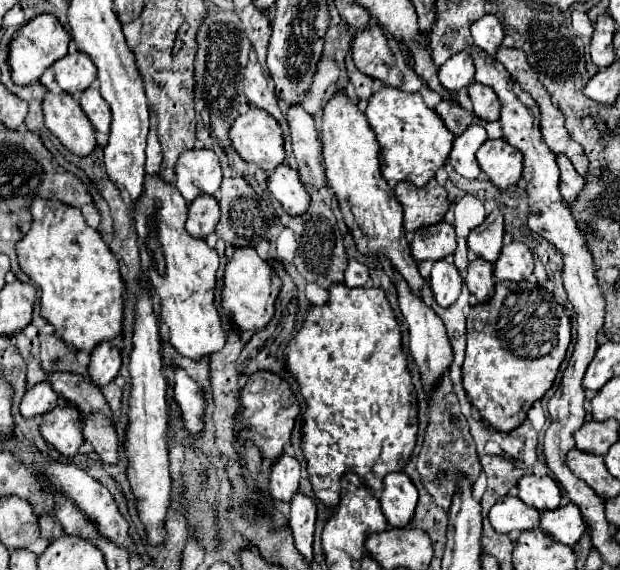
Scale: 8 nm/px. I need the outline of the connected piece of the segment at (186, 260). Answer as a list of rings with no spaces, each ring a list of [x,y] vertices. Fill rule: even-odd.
[[[151,176],[145,182],[143,196],[135,202],[137,208],[143,208],[151,218],[155,210],[155,200],[161,202],[157,210],[157,238],[163,248],[163,256],[167,262],[165,276],[159,276],[155,270],[149,272],[149,278],[155,286],[155,292],[161,302],[161,318],[171,330],[173,348],[191,360],[201,360],[213,352],[219,352],[225,346],[227,334],[223,330],[221,314],[215,306],[215,284],[217,284],[217,268],[219,254],[209,248],[205,240],[191,238],[185,230],[187,220],[187,202],[179,194],[179,190],[171,184],[165,184],[161,176]]]

